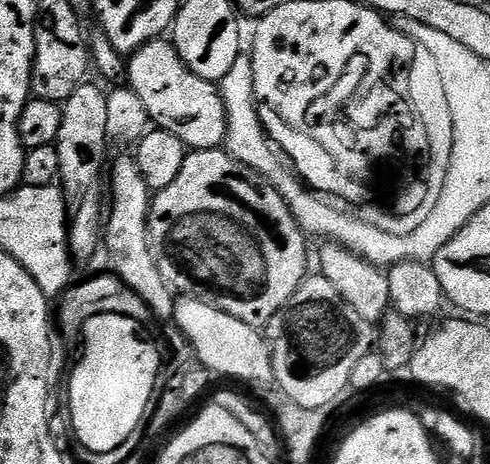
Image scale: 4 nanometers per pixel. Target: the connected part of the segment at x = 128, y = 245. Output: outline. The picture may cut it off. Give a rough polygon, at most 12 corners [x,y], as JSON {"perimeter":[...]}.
{"perimeter":[[130,155],[111,163],[104,250],[158,319],[175,295],[147,244],[152,192]]}

